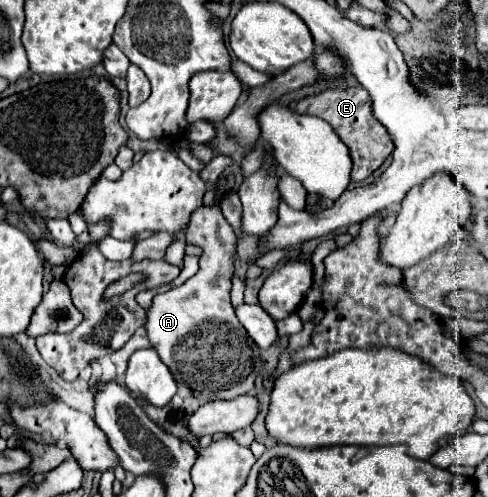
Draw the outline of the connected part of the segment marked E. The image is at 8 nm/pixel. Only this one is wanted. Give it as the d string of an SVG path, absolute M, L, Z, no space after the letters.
M348 86L348 88L328 88L320 94L306 96L300 100L290 102L290 108L298 114L312 114L322 120L326 120L338 138L348 146L350 158L352 158L352 182L362 182L368 176L372 176L374 170L378 170L384 160L392 154L394 142L388 136L386 128L372 116L372 102L362 86Z

